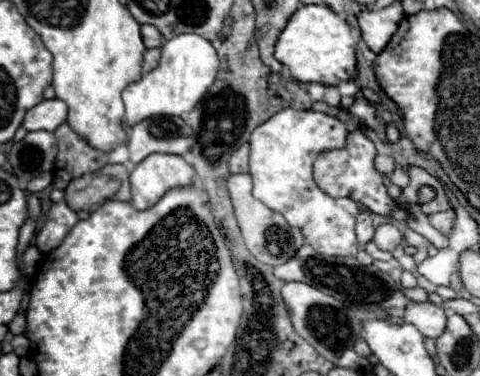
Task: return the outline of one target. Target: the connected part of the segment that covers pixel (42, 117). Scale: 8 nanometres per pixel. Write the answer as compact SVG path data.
M45 99L25 113L27 131L55 131L67 119L67 105L61 99Z

